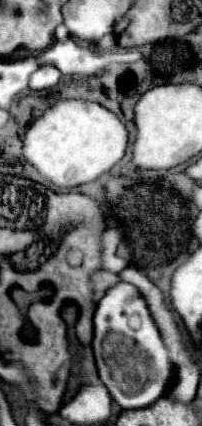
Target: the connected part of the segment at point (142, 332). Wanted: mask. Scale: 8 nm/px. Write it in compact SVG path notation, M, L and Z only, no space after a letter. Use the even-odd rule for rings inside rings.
M120 281L98 301L92 349L100 379L122 409L144 409L166 395L174 375L174 363L168 357L162 335L138 287Z

